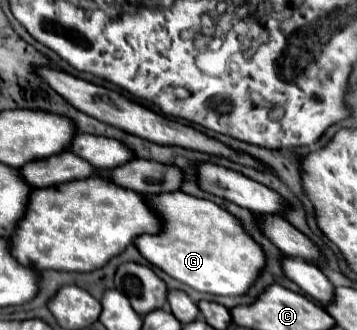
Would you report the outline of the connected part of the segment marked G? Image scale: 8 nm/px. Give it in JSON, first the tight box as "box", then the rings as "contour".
{"box":[134,191,264,295],"contour":[[[182,191],[148,195],[148,207],[162,221],[158,235],[140,235],[134,241],[134,247],[148,263],[200,293],[244,295],[256,281],[258,271],[264,267],[264,253],[228,211]]]}

